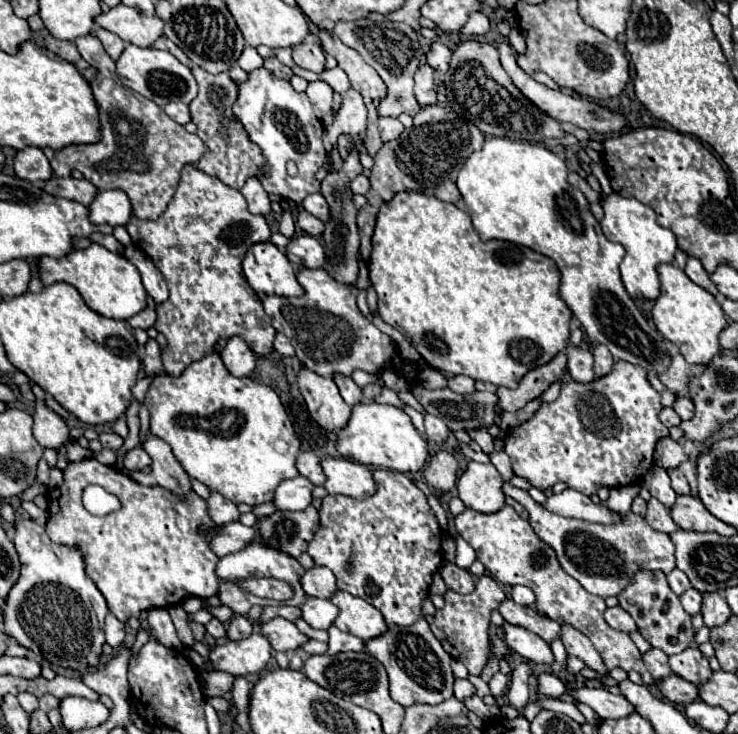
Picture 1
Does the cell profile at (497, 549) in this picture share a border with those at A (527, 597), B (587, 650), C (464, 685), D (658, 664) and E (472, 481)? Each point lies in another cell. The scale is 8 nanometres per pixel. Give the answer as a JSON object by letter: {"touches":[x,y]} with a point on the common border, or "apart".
{"A":{"touches":[528,588]},"B":{"touches":[591,641]},"C":"apart","D":{"touches":[647,668]},"E":{"touches":[485,513]}}

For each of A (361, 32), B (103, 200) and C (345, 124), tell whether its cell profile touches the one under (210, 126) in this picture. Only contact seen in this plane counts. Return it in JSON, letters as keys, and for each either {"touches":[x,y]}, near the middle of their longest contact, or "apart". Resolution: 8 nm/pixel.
{"A":"apart","B":"apart","C":"apart"}

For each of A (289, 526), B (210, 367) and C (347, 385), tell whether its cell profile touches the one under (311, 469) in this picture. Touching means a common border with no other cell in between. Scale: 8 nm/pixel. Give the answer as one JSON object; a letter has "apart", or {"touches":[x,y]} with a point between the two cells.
{"A":"apart","B":{"touches":[295,462]},"C":"apart"}

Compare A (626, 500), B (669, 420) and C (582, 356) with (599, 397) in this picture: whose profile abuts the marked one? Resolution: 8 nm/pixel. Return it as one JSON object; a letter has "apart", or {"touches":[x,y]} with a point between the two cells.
{"A":{"touches":[624,485]},"B":{"touches":[660,419]},"C":{"touches":[582,382]}}

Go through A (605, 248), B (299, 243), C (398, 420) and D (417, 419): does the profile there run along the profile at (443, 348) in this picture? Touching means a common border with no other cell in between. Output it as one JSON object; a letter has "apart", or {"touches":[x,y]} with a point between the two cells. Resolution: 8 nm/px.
{"A":{"touches":[528,248]},"B":"apart","C":"apart","D":"apart"}

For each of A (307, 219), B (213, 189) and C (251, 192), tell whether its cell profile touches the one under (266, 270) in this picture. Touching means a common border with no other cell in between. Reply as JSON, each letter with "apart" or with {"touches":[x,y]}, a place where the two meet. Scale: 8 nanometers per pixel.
{"A":"apart","B":{"touches":[243,270]},"C":"apart"}

